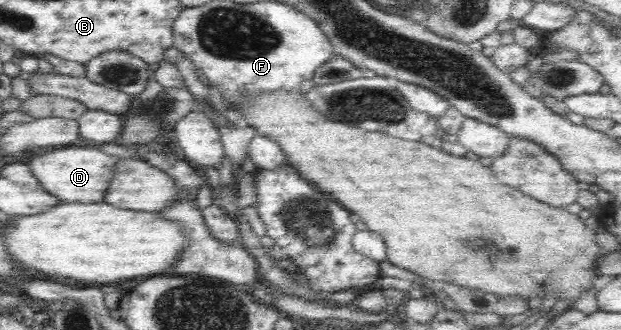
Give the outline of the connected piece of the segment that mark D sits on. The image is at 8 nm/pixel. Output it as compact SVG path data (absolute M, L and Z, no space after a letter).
M77 143L51 152L42 151L35 157L30 156L28 164L41 187L59 201L99 203L113 175L113 167L117 159L90 144Z

